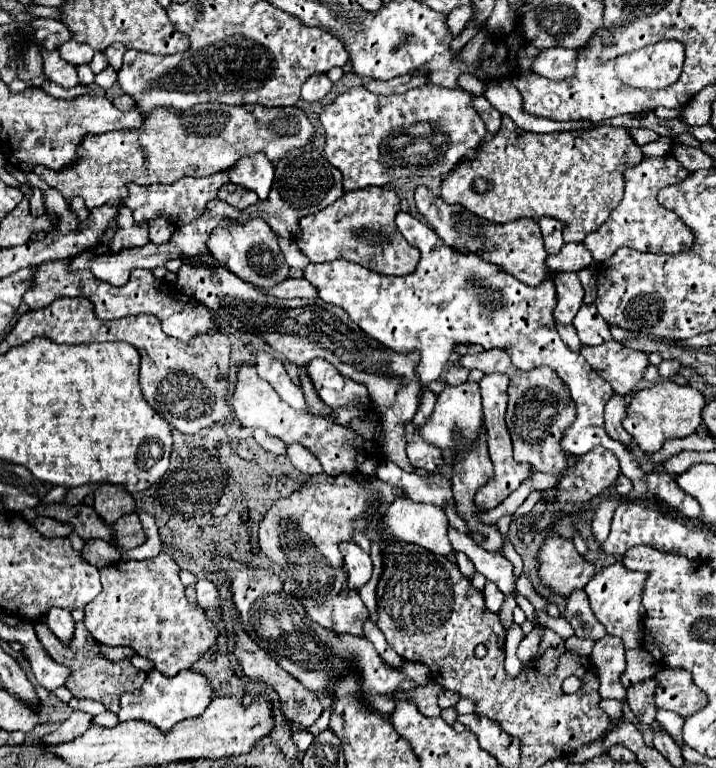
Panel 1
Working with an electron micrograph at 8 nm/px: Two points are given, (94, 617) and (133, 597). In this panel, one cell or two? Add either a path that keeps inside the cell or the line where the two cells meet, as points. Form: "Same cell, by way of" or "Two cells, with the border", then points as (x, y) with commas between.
Same cell, by way of (123, 604)

